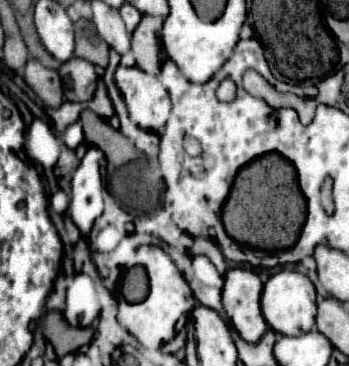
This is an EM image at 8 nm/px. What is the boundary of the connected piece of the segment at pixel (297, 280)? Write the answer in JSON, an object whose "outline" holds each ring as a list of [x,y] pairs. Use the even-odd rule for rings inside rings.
{"outline":[[[281,270],[281,272],[273,274],[267,280],[267,284],[263,286],[261,310],[263,310],[263,318],[265,318],[267,326],[273,332],[279,332],[285,336],[301,336],[315,328],[315,314],[317,314],[315,286],[305,274],[301,274],[297,270]]]}

